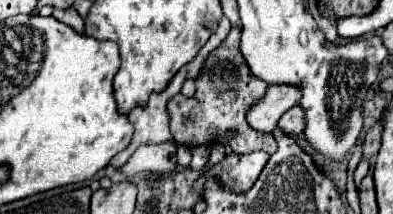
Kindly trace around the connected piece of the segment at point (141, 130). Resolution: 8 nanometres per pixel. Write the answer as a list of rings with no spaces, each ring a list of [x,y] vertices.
[[[221,17],[221,23],[219,23],[217,31],[209,37],[209,41],[205,43],[205,47],[197,53],[197,59],[193,59],[191,63],[187,63],[187,67],[181,67],[181,71],[179,71],[179,73],[171,79],[171,83],[167,85],[167,89],[165,89],[163,93],[155,93],[155,95],[151,95],[151,99],[149,99],[149,103],[147,103],[145,107],[135,107],[135,109],[129,113],[129,121],[131,121],[131,123],[133,123],[133,127],[135,127],[133,137],[131,137],[131,143],[129,143],[129,147],[125,147],[121,153],[117,153],[117,155],[111,159],[111,163],[109,163],[109,165],[113,165],[113,167],[123,167],[123,165],[127,163],[127,159],[131,157],[131,153],[133,153],[137,147],[141,147],[141,145],[173,143],[173,135],[171,135],[171,131],[169,131],[169,113],[167,113],[167,103],[169,103],[169,99],[171,99],[173,95],[177,95],[177,93],[181,91],[181,87],[183,87],[185,79],[197,79],[197,75],[201,75],[201,63],[205,61],[205,55],[209,55],[215,47],[219,47],[219,43],[227,37],[229,29],[231,29],[229,19]]]

